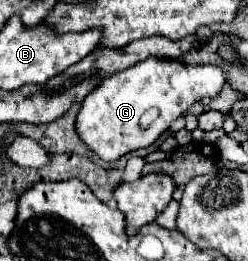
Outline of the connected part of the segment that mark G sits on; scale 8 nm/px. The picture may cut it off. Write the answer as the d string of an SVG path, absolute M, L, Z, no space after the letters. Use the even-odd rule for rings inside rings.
M149 57L133 67L103 79L89 91L81 103L75 119L79 139L95 151L103 161L117 161L119 157L153 145L163 135L171 121L181 117L195 101L215 97L225 85L219 67L213 65L183 65L173 59Z

